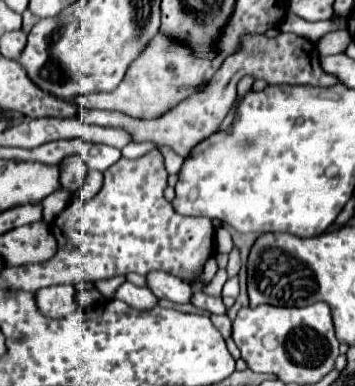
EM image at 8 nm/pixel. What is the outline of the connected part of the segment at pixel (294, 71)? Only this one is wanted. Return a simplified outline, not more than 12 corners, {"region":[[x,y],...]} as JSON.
{"region":[[243,35],[211,81],[159,119],[81,109],[177,155],[219,129],[237,83],[339,83],[311,41]]}

